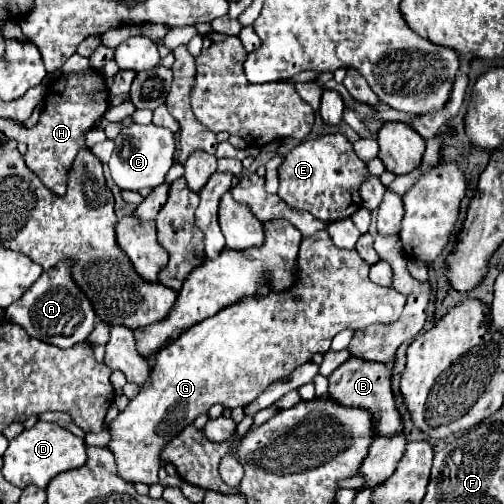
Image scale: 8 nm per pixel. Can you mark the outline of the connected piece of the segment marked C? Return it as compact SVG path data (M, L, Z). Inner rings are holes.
M133 123L129 127L123 127L123 131L115 137L115 151L109 159L109 171L113 181L117 183L117 187L121 189L129 189L129 191L139 191L143 187L157 187L165 181L167 171L173 165L175 159L175 133L147 123L147 125L139 125Z

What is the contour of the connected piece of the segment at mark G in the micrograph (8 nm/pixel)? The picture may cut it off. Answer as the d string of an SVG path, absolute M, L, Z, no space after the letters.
M319 231L313 237L301 241L297 253L297 277L285 291L269 291L267 295L243 297L237 303L223 307L213 317L193 325L179 339L165 345L157 355L151 371L151 383L129 401L125 411L111 421L111 439L105 445L117 463L117 475L127 483L159 483L157 471L161 467L159 451L187 425L195 421L203 411L221 403L225 407L245 407L257 399L273 381L285 379L303 363L309 363L315 353L327 353L331 339L343 329L363 329L371 323L391 325L401 317L405 297L391 287L381 287L369 281L369 265L357 251L339 249L333 245L327 231Z

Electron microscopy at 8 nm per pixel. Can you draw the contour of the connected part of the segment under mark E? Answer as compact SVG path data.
M321 135L317 139L305 139L293 147L277 169L279 173L279 197L291 207L309 211L313 217L325 223L351 217L361 207L359 189L367 181L367 167L355 155L353 145L341 135Z

